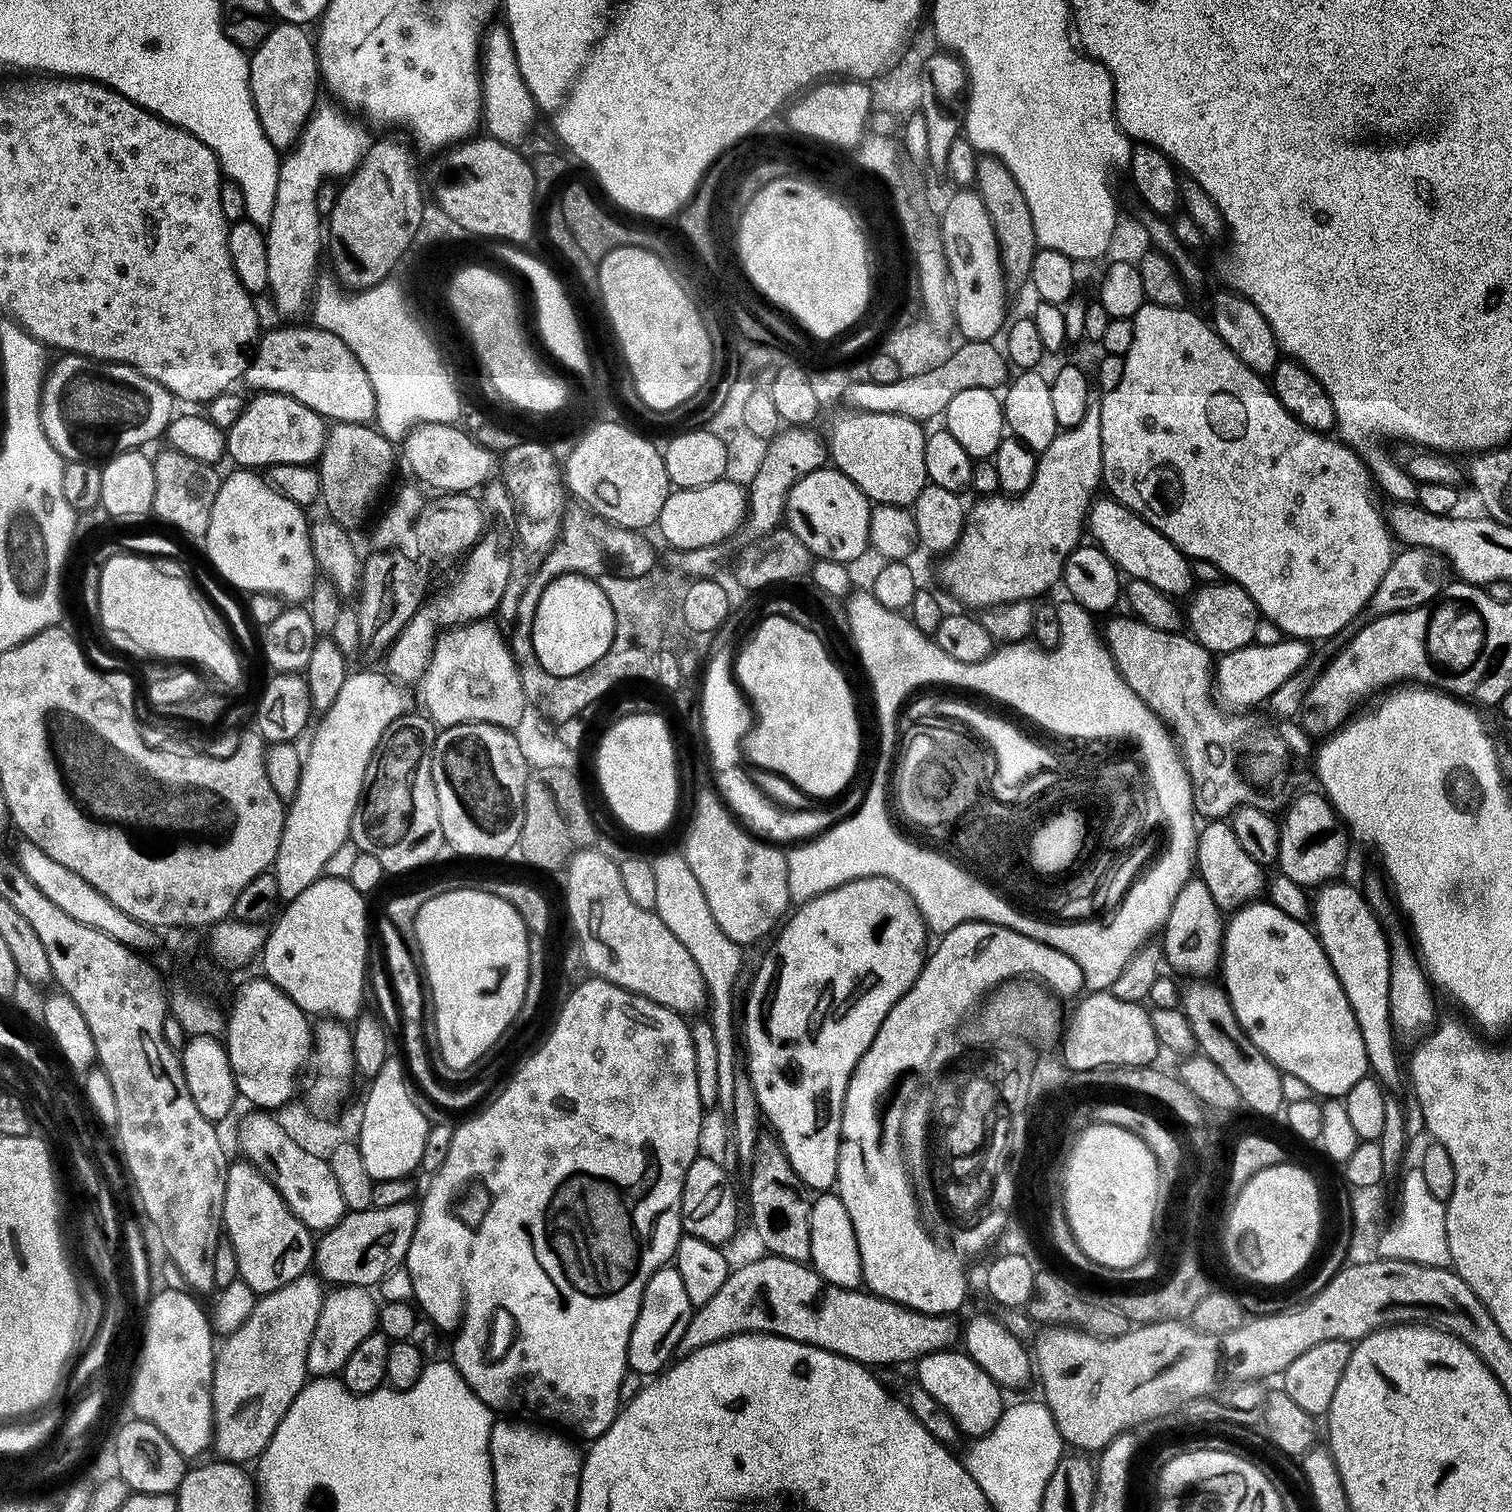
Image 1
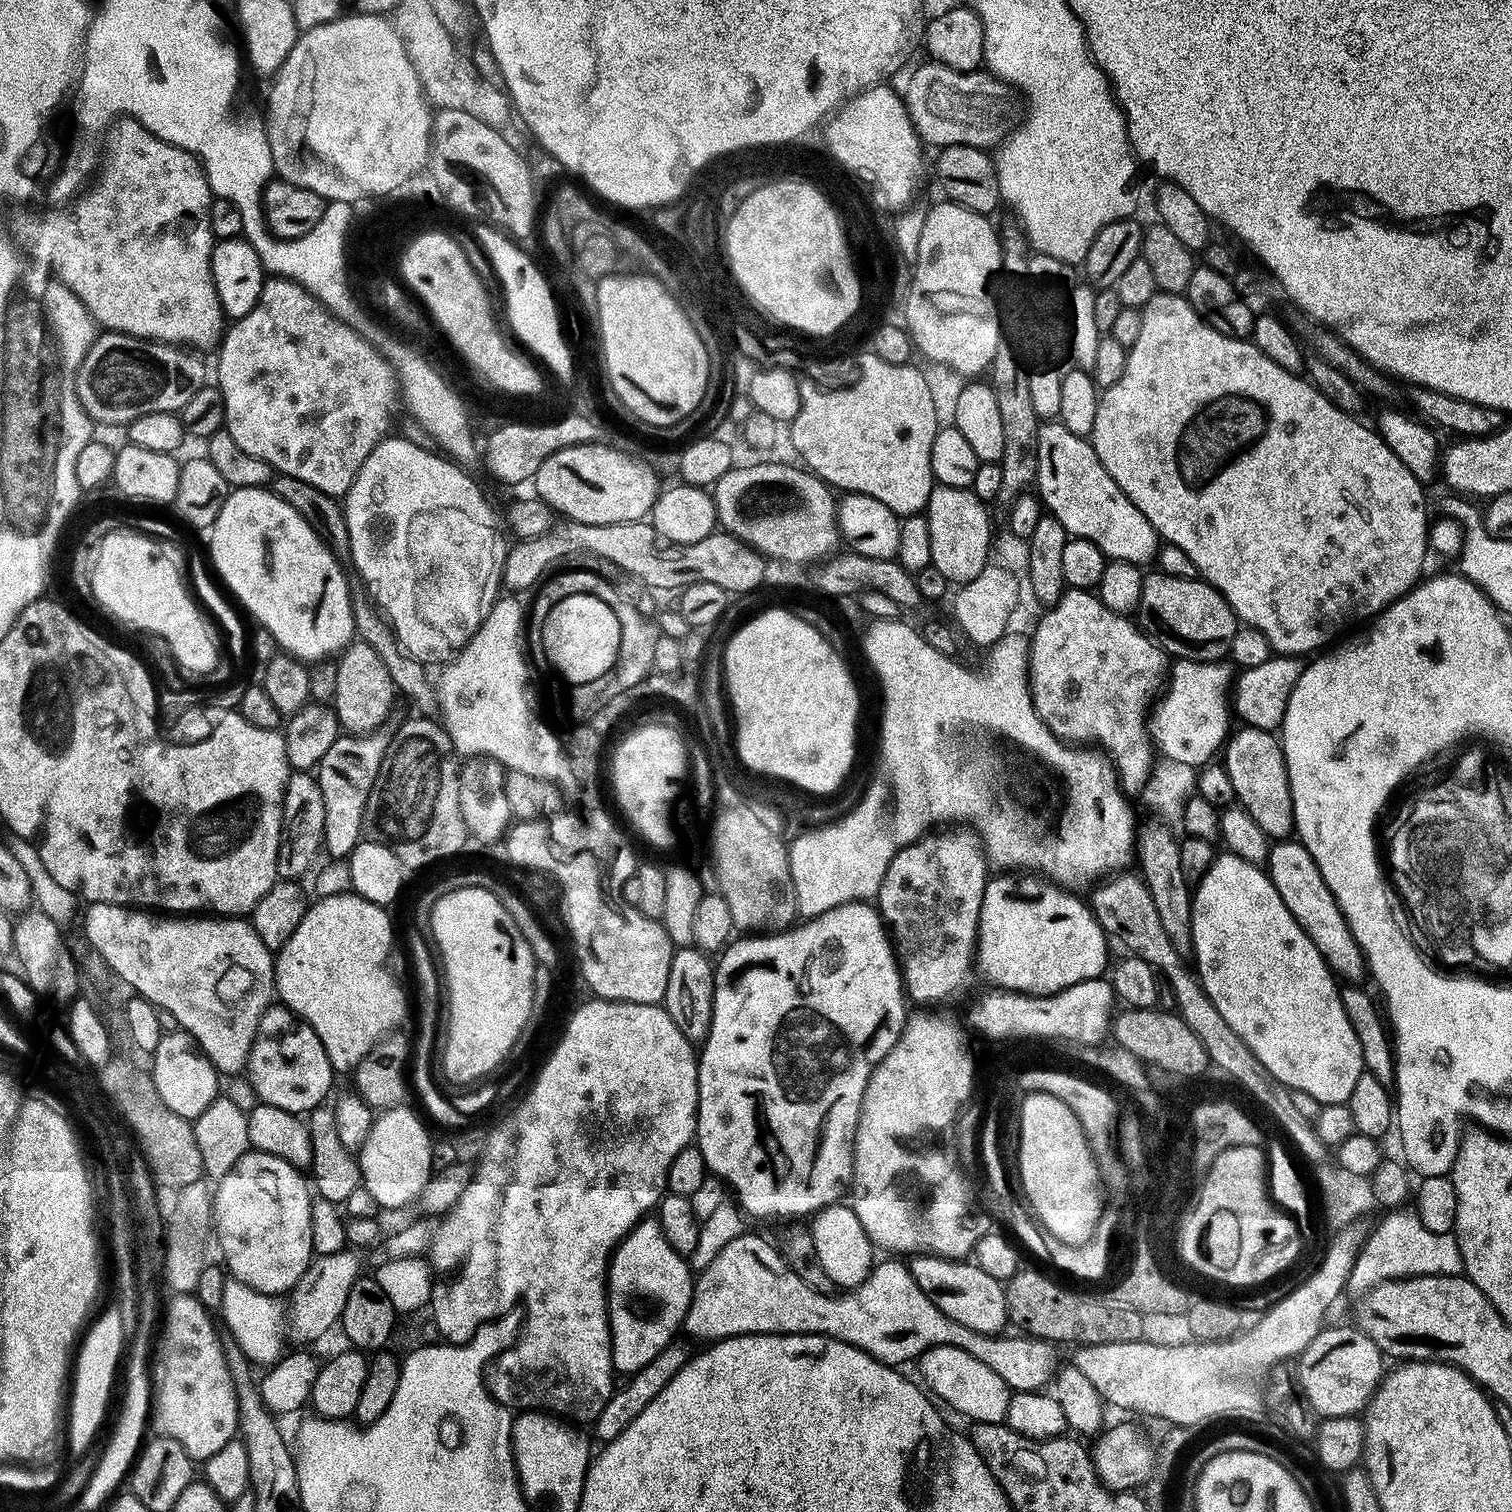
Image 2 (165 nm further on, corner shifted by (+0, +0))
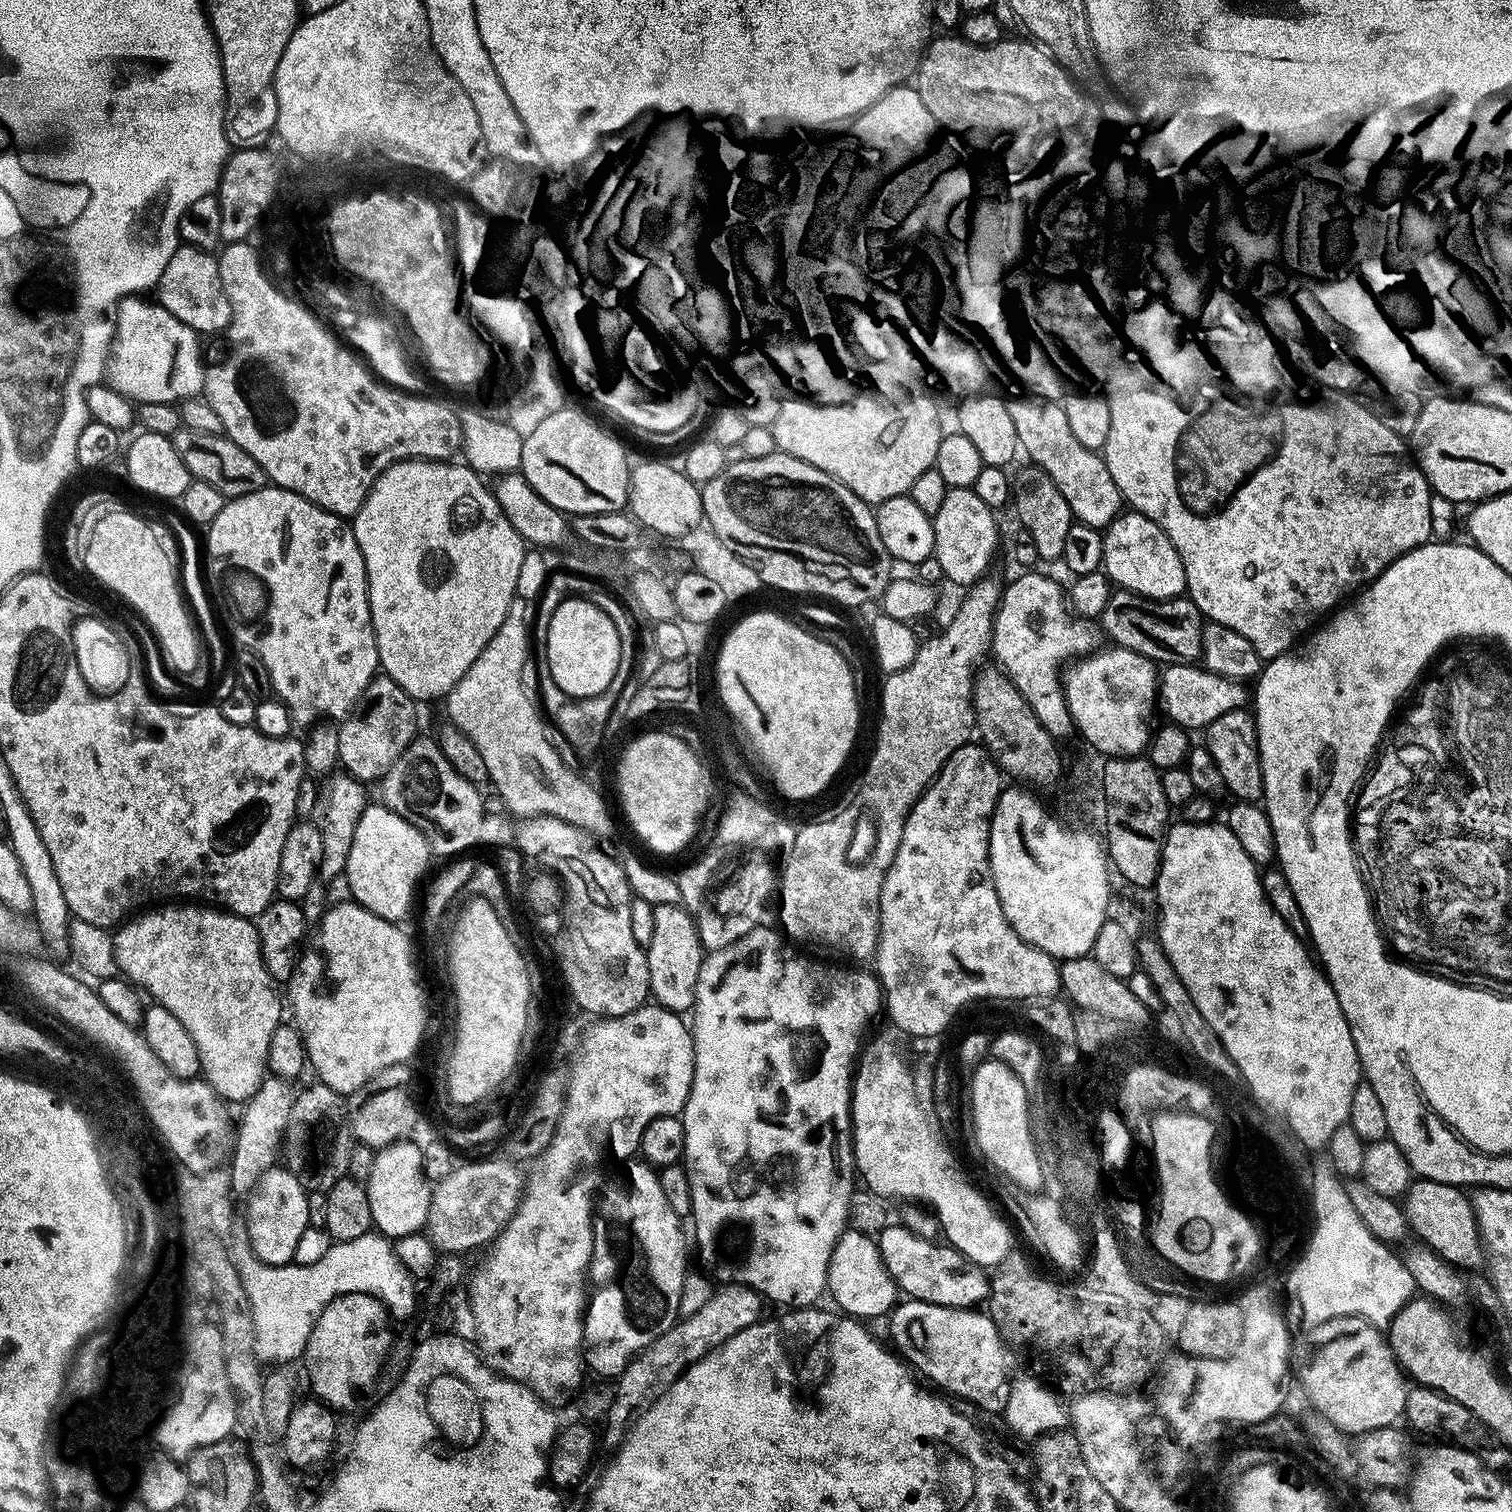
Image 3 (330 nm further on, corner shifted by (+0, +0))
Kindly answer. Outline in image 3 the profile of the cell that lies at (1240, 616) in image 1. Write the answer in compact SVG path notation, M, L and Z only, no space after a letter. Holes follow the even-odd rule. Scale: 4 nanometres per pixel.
M1116 590L1106 602L1106 610L1102 610L1098 623L1115 647L1143 653L1149 660L1164 666L1177 661L1192 662L1200 654L1202 617L1194 602L1187 598L1152 600Z

